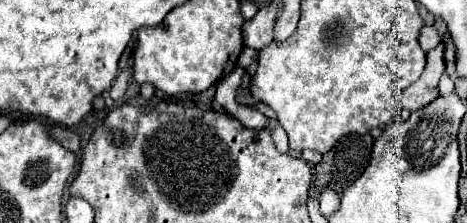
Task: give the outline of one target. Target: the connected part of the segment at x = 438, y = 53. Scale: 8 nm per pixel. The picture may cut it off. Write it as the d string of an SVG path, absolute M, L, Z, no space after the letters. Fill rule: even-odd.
M443 42L437 48L427 52L427 66L425 66L421 78L403 90L401 106L405 106L411 112L417 112L417 110L425 108L427 104L431 104L431 100L435 100L439 96L437 86L439 86L441 76L445 74L443 52L445 52Z

